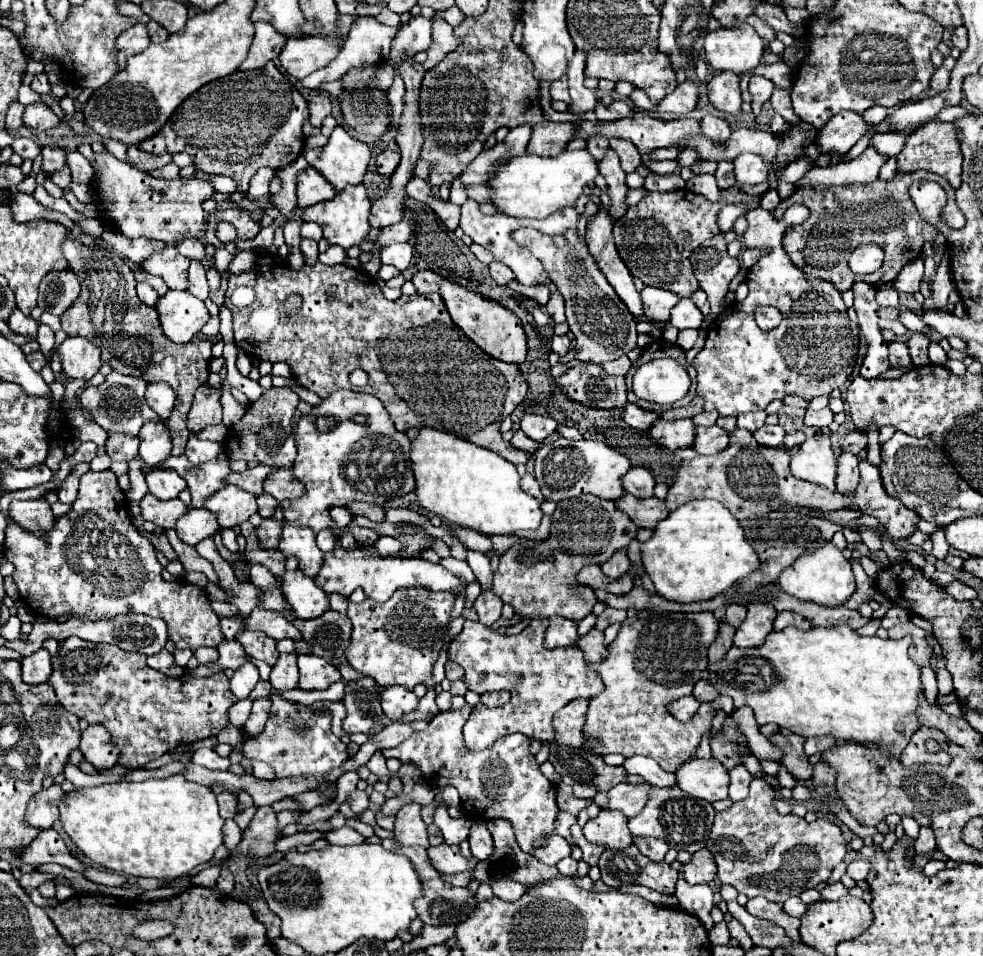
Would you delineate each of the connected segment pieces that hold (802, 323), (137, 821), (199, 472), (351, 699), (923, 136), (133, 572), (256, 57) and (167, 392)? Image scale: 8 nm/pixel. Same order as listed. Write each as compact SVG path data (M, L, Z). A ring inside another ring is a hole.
M794 205L784 213L782 219L774 219L772 213L762 211L756 207L754 211L748 211L748 229L744 233L744 243L748 249L760 247L770 249L750 271L746 277L746 283L750 287L748 297L742 303L730 303L722 311L722 315L716 319L716 327L708 331L708 339L704 349L698 353L698 357L692 361L692 367L698 371L698 387L696 395L704 399L704 409L716 409L722 417L754 411L754 409L766 409L768 403L774 399L782 399L786 395L798 395L806 401L812 401L820 395L830 395L834 389L844 387L848 383L848 377L854 371L856 355L858 355L858 325L850 321L846 315L846 305L842 303L840 291L836 291L830 283L820 279L806 279L806 275L790 263L788 253L782 247L782 235L788 227L798 225L806 219L808 211L802 205ZM758 305L774 305L782 311L782 323L780 327L772 331L758 329L754 321L754 309Z
M172 775L166 779L146 779L142 783L122 781L112 785L82 787L64 793L54 805L60 811L60 821L74 845L94 863L116 873L126 873L130 877L156 877L174 879L188 873L200 863L212 859L214 851L222 845L224 819L218 815L216 795L198 783L186 781L182 775Z
M184 455L164 459L162 467L176 469L186 479L188 489L192 493L192 503L190 503L192 509L202 509L208 497L226 487L222 479L230 473L228 461L208 461L198 467L192 467L192 463Z
M364 677L360 681L348 681L342 701L346 705L344 731L348 735L352 733L376 735L378 731L394 723L384 715L378 699L376 681L370 677Z
M930 121L922 125L910 139L906 141L904 149L900 151L898 159L898 171L930 171L940 177L944 177L952 187L960 187L960 173L962 173L962 155L958 147L958 139L954 135L954 125L952 123L942 123L942 121Z
M88 471L80 477L78 499L72 509L54 519L52 529L46 537L38 537L18 523L10 521L6 525L4 557L16 567L14 583L20 591L20 599L32 611L32 615L42 619L58 619L74 611L76 619L98 619L116 617L120 613L142 613L148 617L160 617L168 625L170 641L176 649L196 651L198 647L218 647L224 641L220 631L220 619L210 607L210 599L204 589L192 583L168 583L160 577L162 565L156 559L156 549L152 543L138 533L128 515L124 491L118 487L118 477L112 471Z
M258 21L252 47L248 51L248 57L242 61L240 69L244 69L244 71L246 69L260 69L268 61L274 61L280 55L286 41L288 41L286 35L278 33L274 27L270 27L270 23Z
M148 383L148 389L146 389L146 401L148 405L158 413L158 417L162 421L166 421L174 409L174 401L176 401L176 395L172 391L170 385L166 383Z

